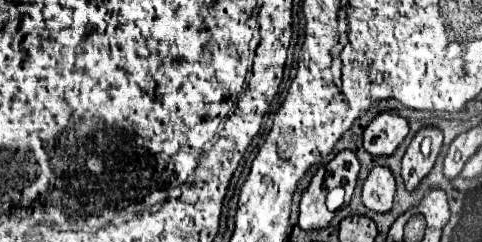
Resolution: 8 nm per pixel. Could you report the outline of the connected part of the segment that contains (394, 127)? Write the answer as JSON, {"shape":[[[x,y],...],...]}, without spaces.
{"shape":[[[394,112],[374,118],[364,130],[364,150],[372,156],[392,156],[408,134],[408,122]]]}

